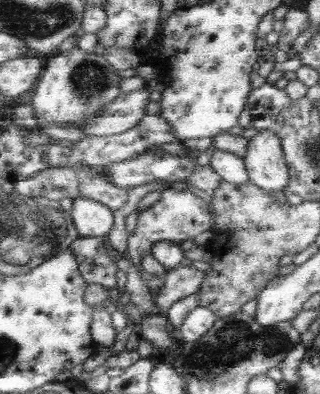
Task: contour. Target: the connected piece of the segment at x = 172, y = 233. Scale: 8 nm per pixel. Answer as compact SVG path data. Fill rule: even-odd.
M175 189L164 190L158 202L155 201L153 205L138 214L136 228L130 234L128 252L132 263L140 270L146 254L153 254L154 246L160 244L160 242L179 244L186 240L194 240L198 234L213 229L206 200L202 200L198 194L180 192Z

